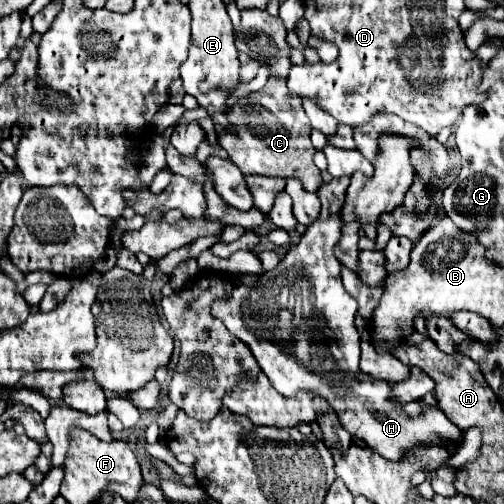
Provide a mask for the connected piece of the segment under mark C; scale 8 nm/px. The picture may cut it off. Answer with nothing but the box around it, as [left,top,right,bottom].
[218,84,324,192]

